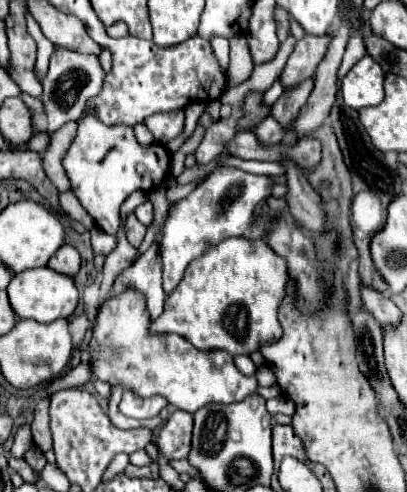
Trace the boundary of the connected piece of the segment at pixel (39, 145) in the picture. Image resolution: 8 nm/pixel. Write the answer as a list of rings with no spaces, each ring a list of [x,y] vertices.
[[[39,132],[39,134],[35,134],[29,142],[25,142],[25,146],[21,146],[21,148],[25,148],[25,150],[35,150],[35,152],[43,154],[47,146],[49,146],[49,134],[47,134],[47,132]]]

